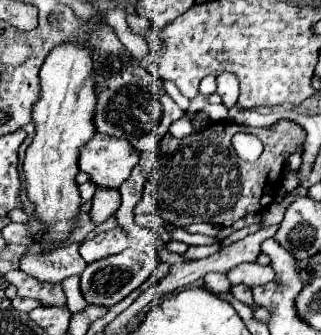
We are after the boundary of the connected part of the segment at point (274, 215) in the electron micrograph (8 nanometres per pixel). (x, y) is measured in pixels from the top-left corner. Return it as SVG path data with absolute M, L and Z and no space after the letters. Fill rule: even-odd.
M296 189L287 194L287 197L280 203L273 202L266 210L261 213L262 227L268 227L271 225L279 224L284 217L285 210L294 201L296 195Z

